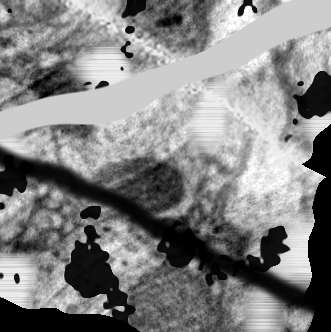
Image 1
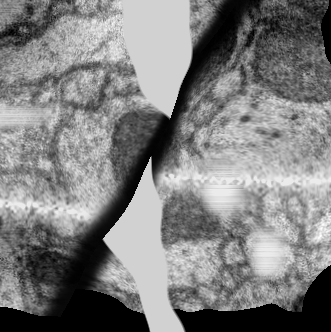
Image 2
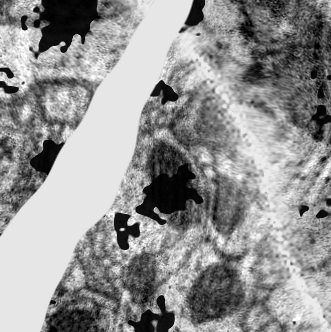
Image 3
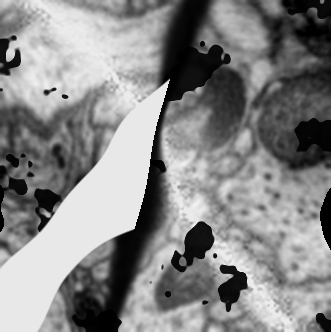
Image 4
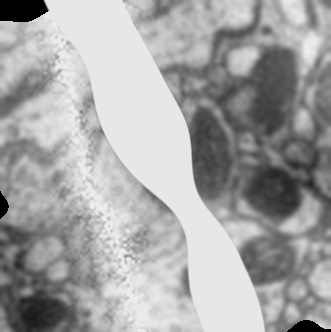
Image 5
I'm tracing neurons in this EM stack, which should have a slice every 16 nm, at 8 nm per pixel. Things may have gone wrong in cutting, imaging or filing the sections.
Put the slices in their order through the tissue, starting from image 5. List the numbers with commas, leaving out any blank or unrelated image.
5, 4, 1, 3, 2

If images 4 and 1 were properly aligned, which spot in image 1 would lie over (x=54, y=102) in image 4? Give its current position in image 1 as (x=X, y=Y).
(x=215, y=28)

